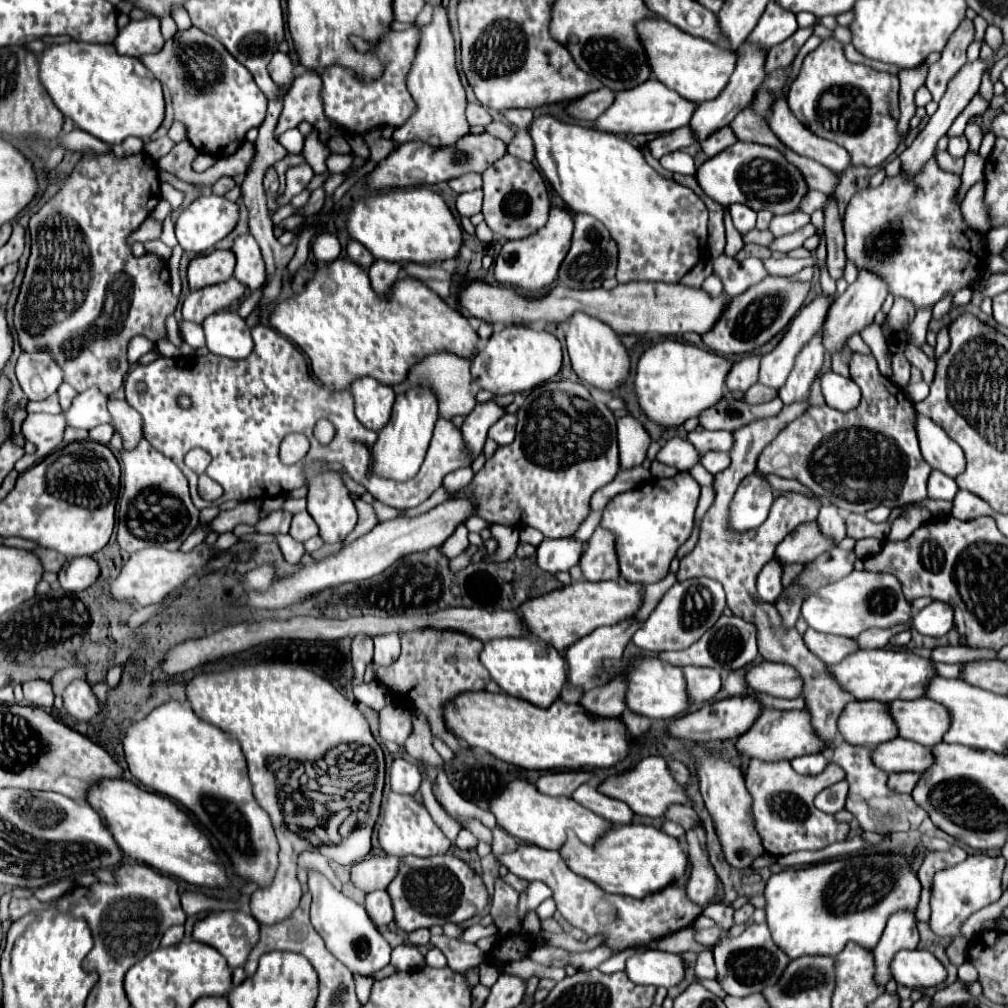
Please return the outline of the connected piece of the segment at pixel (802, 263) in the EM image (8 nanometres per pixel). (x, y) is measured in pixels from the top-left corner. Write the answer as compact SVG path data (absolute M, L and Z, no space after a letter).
M770 257L764 261L764 267L768 267L768 273L772 275L794 275L808 265L814 265L814 259L790 259L790 257L774 259Z

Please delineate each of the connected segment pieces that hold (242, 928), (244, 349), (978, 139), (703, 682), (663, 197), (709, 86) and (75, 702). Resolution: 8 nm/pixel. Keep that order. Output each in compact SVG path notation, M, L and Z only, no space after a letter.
M222 911L198 921L192 937L216 947L226 957L228 967L236 969L244 967L250 951L260 941L260 925L242 911Z
M218 311L208 315L202 323L206 347L210 353L230 359L244 359L250 355L254 343L244 319L232 311Z
M968 123L966 127L966 139L970 139L970 151L978 153L980 143L982 143L982 129L976 123Z
M684 667L684 677L696 703L710 701L720 691L722 685L720 673L708 667Z
M542 113L532 123L530 137L534 141L536 161L546 179L550 181L550 185L554 187L554 191L562 197L562 201L574 213L592 215L610 229L620 249L616 271L618 283L628 281L678 283L696 263L704 261L704 247L708 239L706 205L698 199L698 195L692 189L678 185L676 181L666 179L658 171L654 171L646 163L640 149L632 147L626 139L586 125L558 121L550 113Z
M644 21L638 23L640 39L644 39L648 61L652 63L652 77L660 79L664 85L678 91L684 99L692 99L696 103L716 99L720 91L728 85L730 75L736 67L736 53L722 49L706 39L694 37L690 33L680 31L676 25L668 21Z
M72 679L64 689L64 709L80 721L88 721L98 713L98 701L86 679Z

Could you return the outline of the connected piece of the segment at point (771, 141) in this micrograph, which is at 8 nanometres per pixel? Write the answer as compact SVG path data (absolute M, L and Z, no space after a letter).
M744 109L742 113L736 115L736 119L730 123L730 127L732 127L732 131L736 133L738 139L780 147L780 141L776 141L776 135L772 135L772 131L764 131L764 135L760 135L760 131L756 131L754 121L756 119L752 119L752 115L748 115L748 109Z

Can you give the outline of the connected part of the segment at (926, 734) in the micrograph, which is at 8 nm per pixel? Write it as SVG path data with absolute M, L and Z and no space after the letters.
M928 697L914 701L896 701L888 707L898 725L898 737L916 741L924 747L942 743L942 735L952 723L950 711Z

